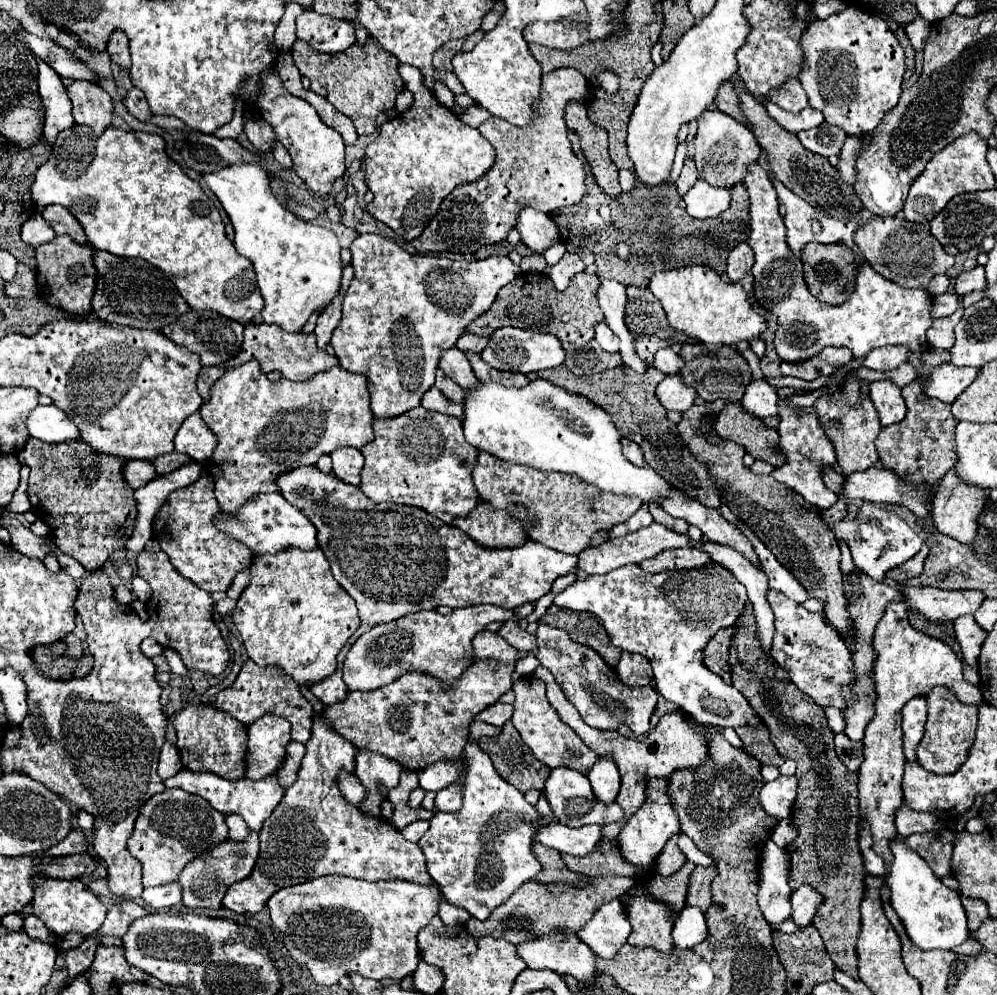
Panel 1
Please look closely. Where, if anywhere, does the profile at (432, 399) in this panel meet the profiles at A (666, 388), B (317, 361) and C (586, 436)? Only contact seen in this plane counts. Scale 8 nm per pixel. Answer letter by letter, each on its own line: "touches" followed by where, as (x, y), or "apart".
A: apart
B: apart
C: touches (463, 411)

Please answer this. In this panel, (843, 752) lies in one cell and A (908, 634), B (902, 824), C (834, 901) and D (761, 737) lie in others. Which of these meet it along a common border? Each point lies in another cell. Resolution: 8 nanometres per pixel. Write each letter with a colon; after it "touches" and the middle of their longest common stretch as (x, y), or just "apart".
A: touches (862, 755)
B: apart
C: touches (839, 757)
D: apart

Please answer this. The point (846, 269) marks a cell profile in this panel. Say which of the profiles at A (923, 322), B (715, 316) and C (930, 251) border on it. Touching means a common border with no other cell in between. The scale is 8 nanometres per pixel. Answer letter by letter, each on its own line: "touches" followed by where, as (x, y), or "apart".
A: touches (820, 300)
B: apart
C: touches (857, 253)

